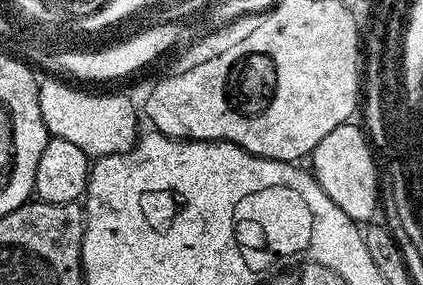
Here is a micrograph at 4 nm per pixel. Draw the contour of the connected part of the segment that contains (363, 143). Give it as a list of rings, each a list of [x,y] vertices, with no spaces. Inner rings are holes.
[[[345,123],[334,127],[322,143],[312,150],[314,165],[312,173],[316,181],[326,191],[326,195],[351,221],[368,223],[378,213],[378,188],[376,189],[376,163],[373,146],[369,138],[364,138],[364,133],[353,123]],[[372,217],[372,218],[371,218]],[[364,221],[364,222],[363,222]]]

